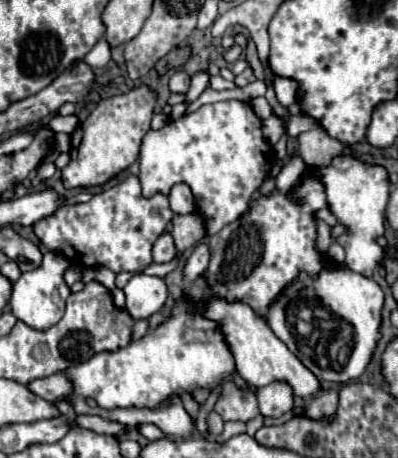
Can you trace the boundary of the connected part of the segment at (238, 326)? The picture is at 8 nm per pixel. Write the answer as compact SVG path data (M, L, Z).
M213 300L207 304L207 312L211 320L217 320L221 328L225 328L225 336L229 336L229 348L233 348L237 374L253 388L263 388L271 382L285 382L293 388L293 396L303 400L305 416L311 420L327 420L331 422L337 414L337 392L323 390L317 376L301 364L301 360L273 334L265 320L261 320L247 304L225 304L225 300Z

